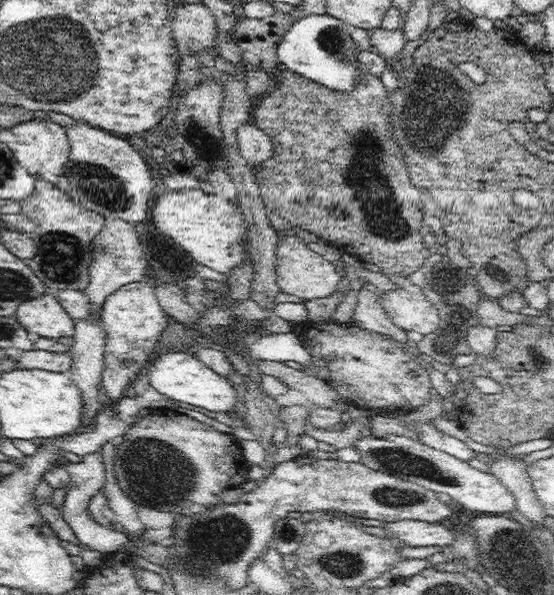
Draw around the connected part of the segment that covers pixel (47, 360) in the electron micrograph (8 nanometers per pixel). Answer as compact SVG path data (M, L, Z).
M33 349L16 354L16 368L39 368L47 372L69 371L72 356L68 352L49 352Z

